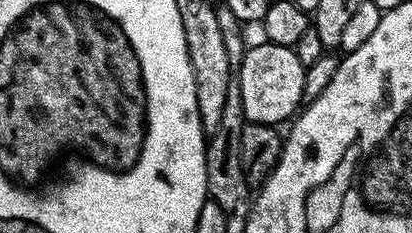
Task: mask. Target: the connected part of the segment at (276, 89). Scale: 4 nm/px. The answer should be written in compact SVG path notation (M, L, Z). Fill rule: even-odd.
M265 44L246 49L235 77L246 122L274 127L280 126L280 121L288 122L302 108L306 68L306 65L299 63L296 48L288 45Z

